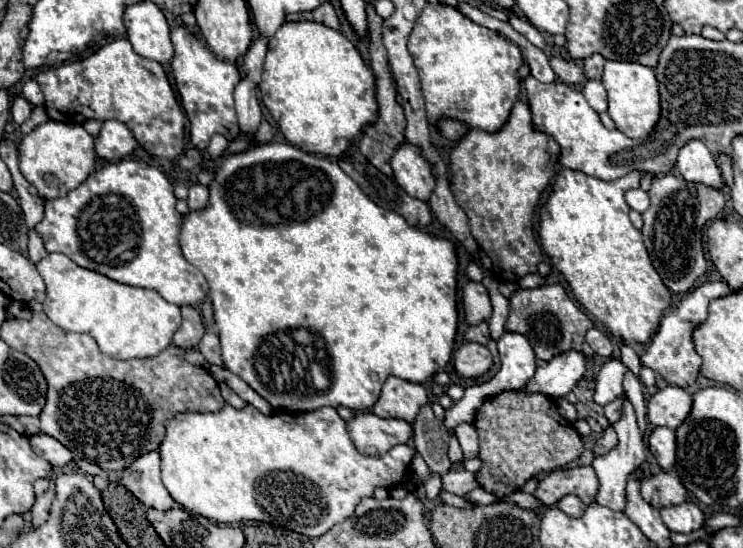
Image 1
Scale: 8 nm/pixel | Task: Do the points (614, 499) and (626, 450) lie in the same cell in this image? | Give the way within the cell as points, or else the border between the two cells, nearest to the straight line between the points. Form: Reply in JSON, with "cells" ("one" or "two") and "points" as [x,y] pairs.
{"cells":"one","points":[[619,474]]}

